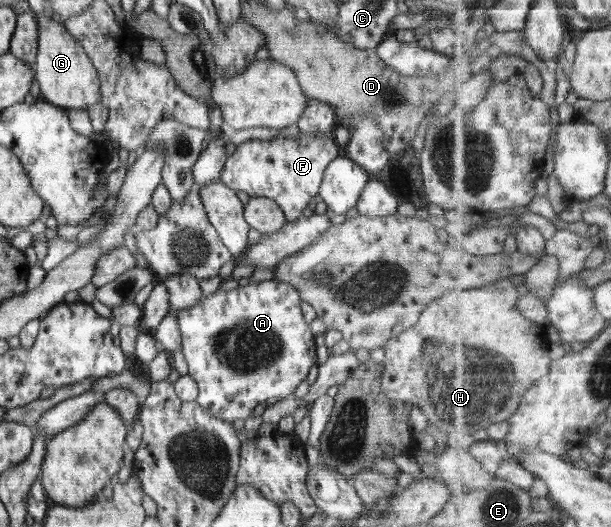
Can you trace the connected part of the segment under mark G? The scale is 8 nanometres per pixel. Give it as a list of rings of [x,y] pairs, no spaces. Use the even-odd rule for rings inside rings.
[[[38,16],[39,34],[34,75],[40,85],[40,100],[66,109],[86,109],[88,105],[100,103],[98,70],[86,56],[77,39],[68,34],[62,23],[48,17]]]

